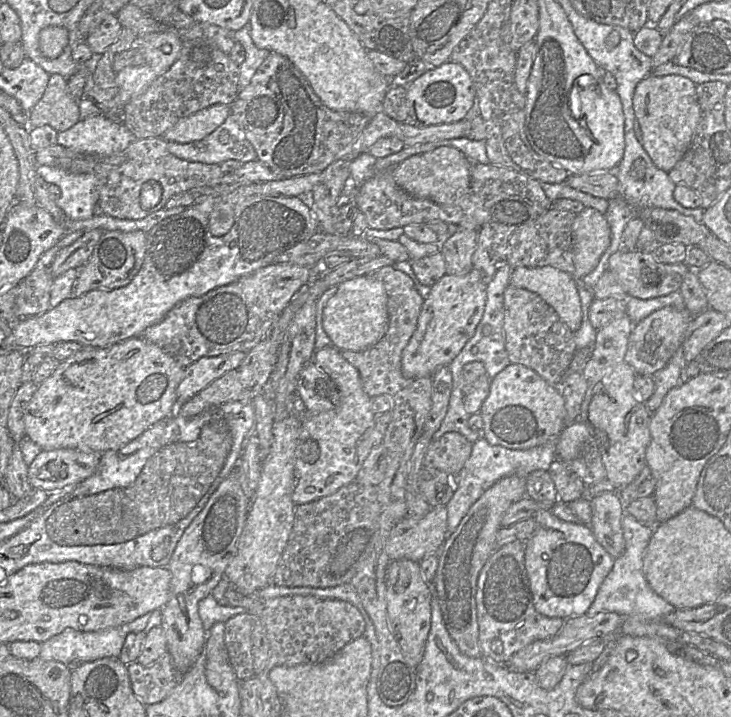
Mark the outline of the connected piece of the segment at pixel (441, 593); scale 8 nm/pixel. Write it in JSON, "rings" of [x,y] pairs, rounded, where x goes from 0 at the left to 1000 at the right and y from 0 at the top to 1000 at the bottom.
{"rings":[[[689,665],[666,682],[643,707],[625,736],[614,743],[599,768],[599,789],[591,817],[609,874],[629,909],[643,918],[658,916],[654,894],[651,827],[655,801],[679,767],[679,746],[689,715],[720,690],[720,668]]]}

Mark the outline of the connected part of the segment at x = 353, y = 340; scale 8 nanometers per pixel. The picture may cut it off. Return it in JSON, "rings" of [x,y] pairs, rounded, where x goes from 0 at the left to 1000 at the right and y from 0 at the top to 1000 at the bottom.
{"rings":[[[498,384],[462,397],[461,409],[447,421],[440,441],[442,459],[451,470],[454,483],[464,490],[497,490],[516,480],[532,455],[531,414],[524,395],[510,385]]]}

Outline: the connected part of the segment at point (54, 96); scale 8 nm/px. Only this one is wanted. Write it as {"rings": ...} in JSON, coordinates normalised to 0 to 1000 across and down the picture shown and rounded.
{"rings":[[[74,102],[57,137],[40,158],[40,179],[68,174],[79,184],[90,183],[109,169],[108,141],[96,130],[93,109]]]}

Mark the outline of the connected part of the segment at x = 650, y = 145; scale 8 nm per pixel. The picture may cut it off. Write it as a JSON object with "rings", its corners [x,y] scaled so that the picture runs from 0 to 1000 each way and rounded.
{"rings":[[[886,105],[867,128],[866,152],[878,183],[878,204],[893,227],[914,241],[934,220],[958,167],[953,119],[930,105]]]}

